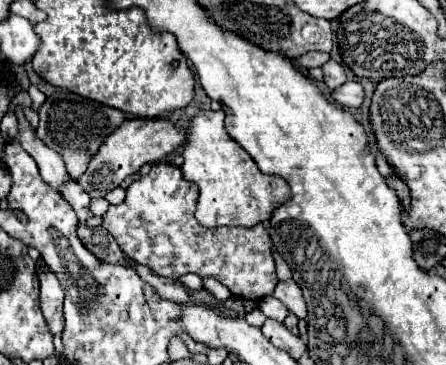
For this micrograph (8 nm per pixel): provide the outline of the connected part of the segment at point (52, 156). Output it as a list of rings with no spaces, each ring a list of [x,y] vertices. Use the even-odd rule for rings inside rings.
[[[18,125],[18,137],[20,137],[20,145],[24,151],[28,151],[32,155],[32,159],[36,161],[42,179],[54,189],[60,191],[62,185],[66,185],[66,181],[70,179],[64,161],[60,157],[60,153],[56,153],[54,149],[50,149],[48,145],[44,145],[36,133],[30,129],[30,125]]]

